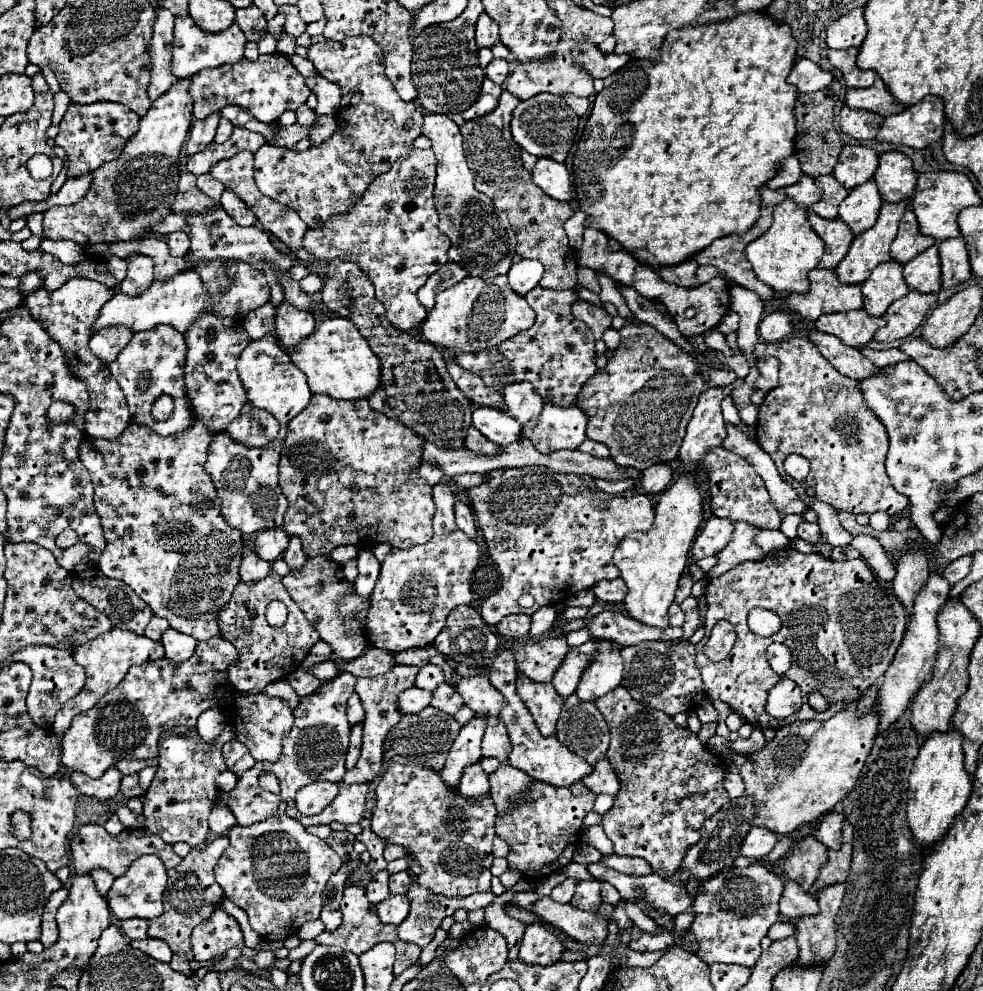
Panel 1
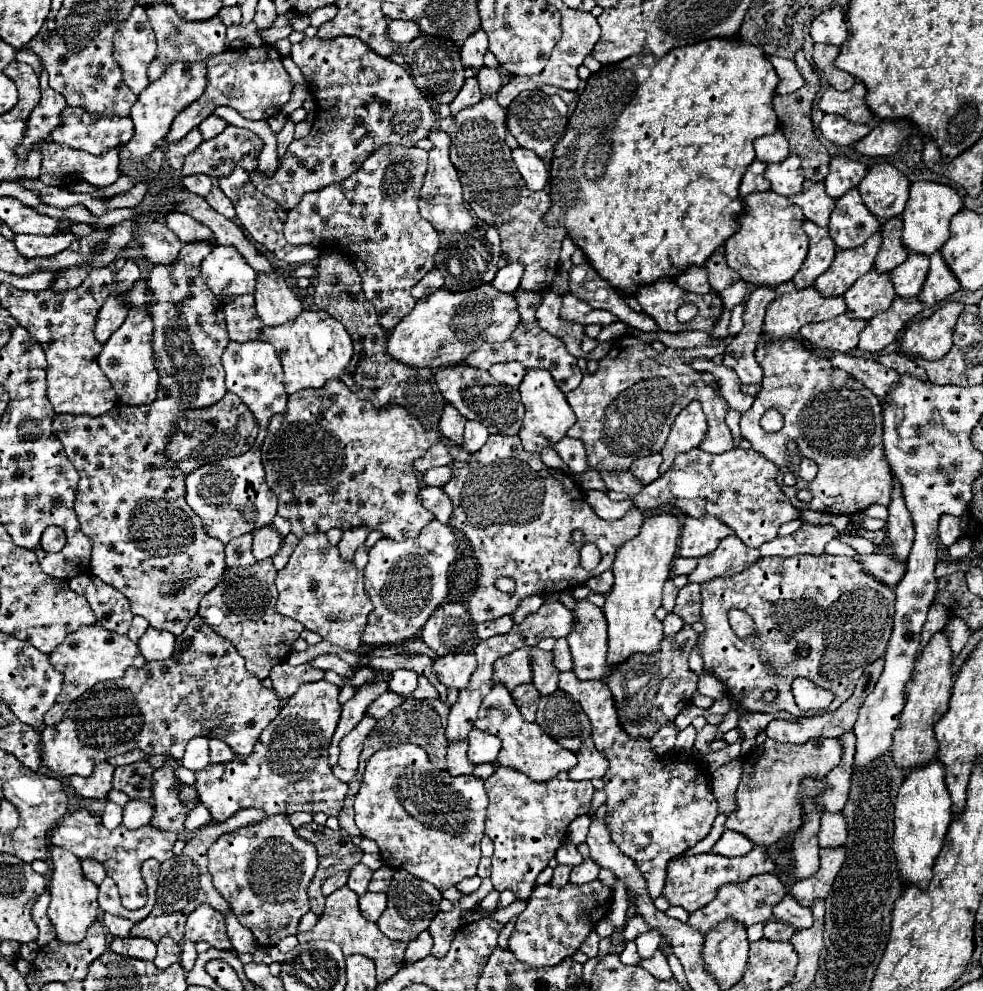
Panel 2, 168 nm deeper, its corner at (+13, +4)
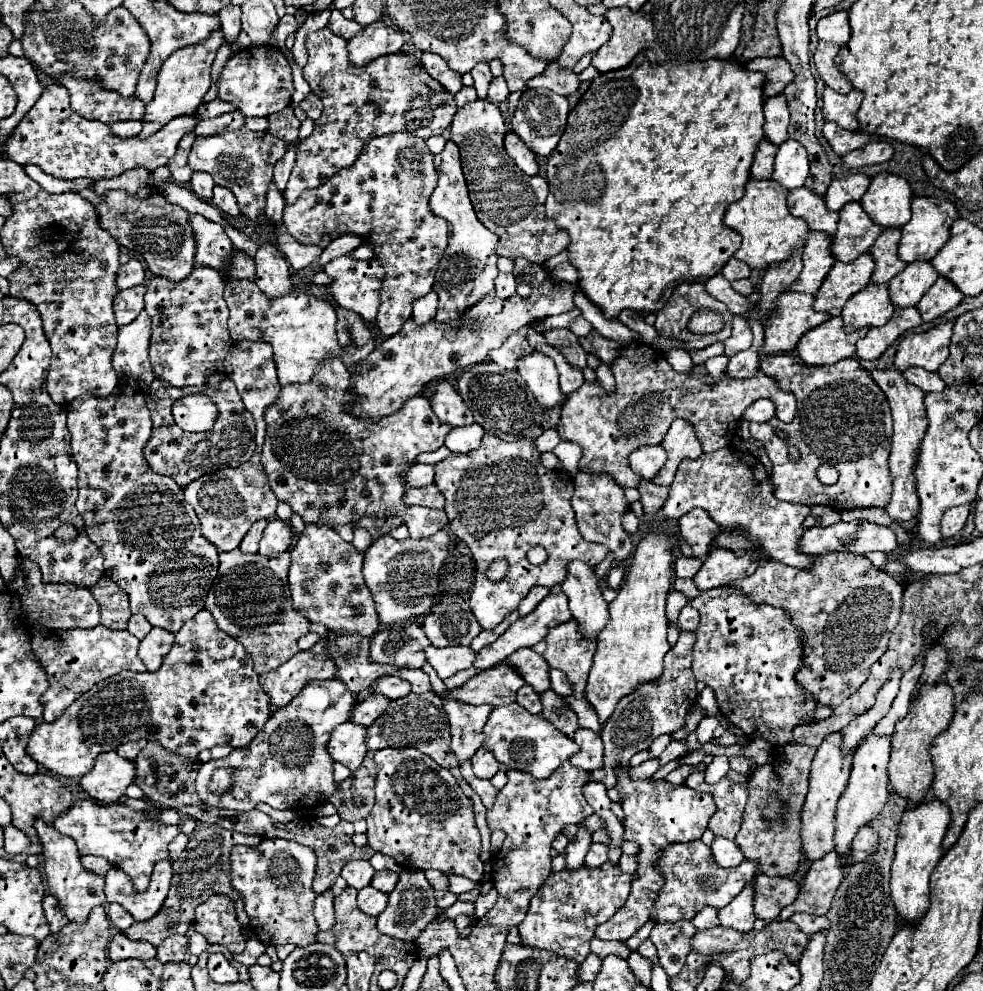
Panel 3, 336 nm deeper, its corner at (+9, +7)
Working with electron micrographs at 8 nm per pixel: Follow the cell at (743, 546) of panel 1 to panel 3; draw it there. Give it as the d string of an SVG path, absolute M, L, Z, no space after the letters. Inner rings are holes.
M715 548L709 552L697 576L693 576L695 586L705 592L711 588L729 586L739 578L745 578L757 570L757 562L751 562L751 554L737 558L733 552L725 548Z

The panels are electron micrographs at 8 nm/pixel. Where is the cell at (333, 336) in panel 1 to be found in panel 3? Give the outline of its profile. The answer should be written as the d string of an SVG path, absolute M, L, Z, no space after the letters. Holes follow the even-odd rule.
M227 280L223 298L231 310L229 332L235 342L253 340L273 346L281 386L309 382L315 368L329 354L341 358L341 346L337 344L337 312L327 300L305 292L291 292L289 296L269 300L269 296L259 292L253 280Z

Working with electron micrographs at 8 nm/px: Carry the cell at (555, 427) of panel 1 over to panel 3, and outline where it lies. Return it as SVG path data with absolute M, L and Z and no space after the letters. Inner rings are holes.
M531 352L529 356L521 356L517 362L517 372L527 382L529 390L535 394L541 406L553 408L563 400L563 392L559 390L559 376L553 360L549 356Z

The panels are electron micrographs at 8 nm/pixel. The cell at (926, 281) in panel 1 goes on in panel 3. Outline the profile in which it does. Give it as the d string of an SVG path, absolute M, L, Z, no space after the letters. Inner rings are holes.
M931 262L907 264L907 268L889 282L889 298L893 306L895 308L915 306L937 278L939 276Z

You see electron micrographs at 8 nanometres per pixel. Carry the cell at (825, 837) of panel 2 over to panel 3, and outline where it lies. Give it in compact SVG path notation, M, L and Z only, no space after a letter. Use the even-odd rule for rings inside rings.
M863 826L853 840L853 860L855 862L869 860L869 856L877 852L877 844L879 844L877 832L871 826Z

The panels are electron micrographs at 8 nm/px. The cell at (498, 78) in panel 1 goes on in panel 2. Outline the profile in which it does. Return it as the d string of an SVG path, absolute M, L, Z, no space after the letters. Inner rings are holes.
M481 67L479 69L479 73L477 73L477 81L479 81L479 85L481 85L481 93L485 95L485 97L489 97L489 95L495 95L497 91L499 91L499 87L503 85L503 79L501 79L501 73L497 71L497 69L493 69L493 67Z

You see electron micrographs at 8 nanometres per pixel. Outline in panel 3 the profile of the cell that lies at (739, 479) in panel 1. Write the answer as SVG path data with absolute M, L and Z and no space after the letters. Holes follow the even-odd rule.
M727 446L721 448L717 452L711 454L703 454L699 460L683 460L675 482L669 488L669 498L663 506L665 516L669 518L681 518L683 514L687 514L691 508L703 508L709 512L709 516L723 528L741 528L743 532L747 532L753 540L761 540L763 552L773 556L773 560L781 560L787 566L795 566L795 568L805 568L809 570L813 566L811 556L805 556L803 552L797 552L797 540L803 536L805 528L803 528L803 520L807 518L807 514L811 512L809 506L805 504L789 504L789 502L781 502L773 496L773 482L771 476L765 472L765 466L749 452L741 452L735 446Z

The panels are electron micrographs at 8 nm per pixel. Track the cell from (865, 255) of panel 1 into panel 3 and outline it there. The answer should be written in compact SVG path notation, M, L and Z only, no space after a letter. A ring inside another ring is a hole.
M861 254L857 260L847 262L847 264L835 262L829 274L825 276L819 292L815 294L813 308L817 312L841 316L845 302L869 284L873 266L875 262L871 254Z

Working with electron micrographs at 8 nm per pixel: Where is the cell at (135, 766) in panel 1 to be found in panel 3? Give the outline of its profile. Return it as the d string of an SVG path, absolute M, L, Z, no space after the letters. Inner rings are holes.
M137 740L137 742L127 742L127 744L121 744L119 748L117 748L117 754L119 756L123 756L123 758L129 758L129 760L135 760L137 758L137 754L145 748L145 740Z

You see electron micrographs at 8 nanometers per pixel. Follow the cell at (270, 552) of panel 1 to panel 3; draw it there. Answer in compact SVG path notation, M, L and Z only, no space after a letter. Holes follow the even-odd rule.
M271 520L263 532L263 538L259 542L259 554L269 556L269 554L279 554L287 552L293 546L293 530L291 522L283 520Z

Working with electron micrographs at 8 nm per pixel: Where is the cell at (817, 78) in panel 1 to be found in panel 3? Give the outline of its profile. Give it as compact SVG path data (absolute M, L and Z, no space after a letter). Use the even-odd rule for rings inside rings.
M757 58L745 64L747 70L761 72L765 76L763 82L763 96L775 96L777 92L783 92L783 88L793 80L791 66L785 58Z

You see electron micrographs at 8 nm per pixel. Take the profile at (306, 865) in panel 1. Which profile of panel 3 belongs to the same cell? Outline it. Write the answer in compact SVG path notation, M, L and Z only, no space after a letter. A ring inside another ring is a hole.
M265 838L257 848L235 846L231 862L231 884L243 894L245 912L263 944L309 946L317 942L319 926L313 918L315 892L311 890L317 858L311 848L283 838Z

